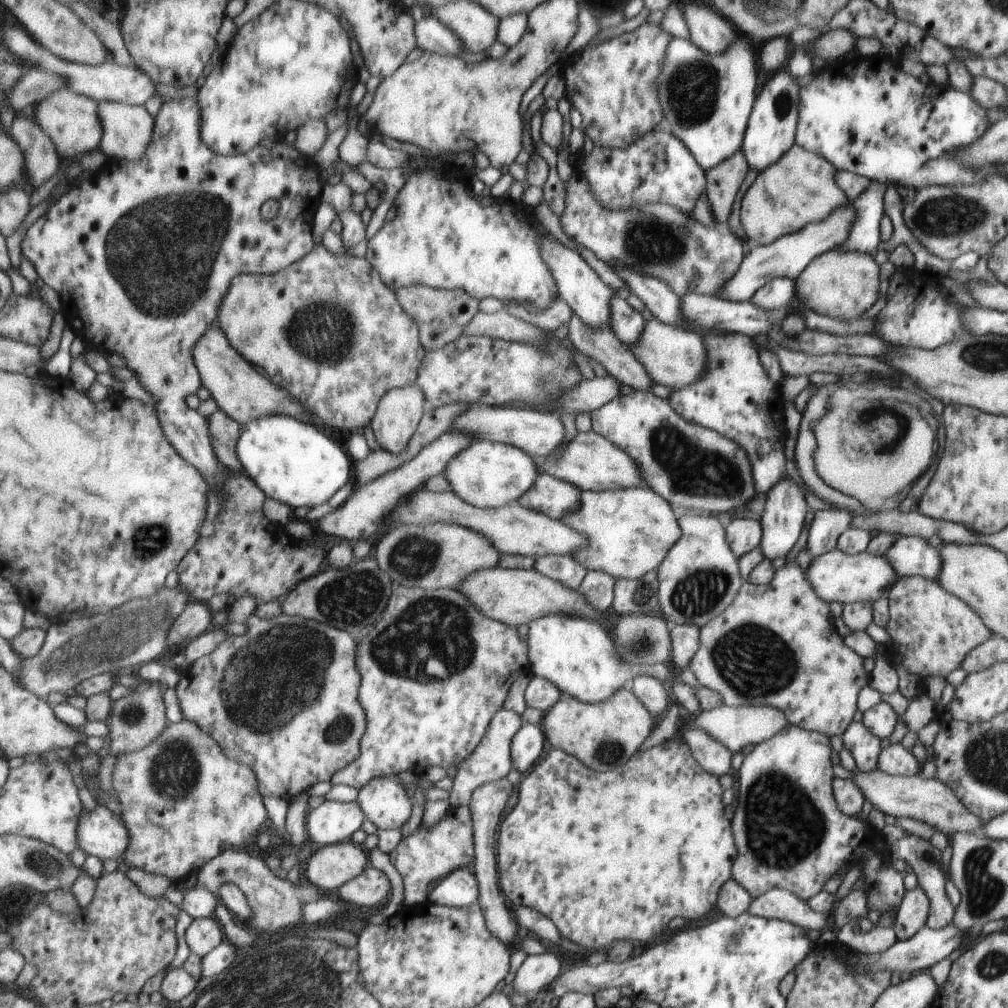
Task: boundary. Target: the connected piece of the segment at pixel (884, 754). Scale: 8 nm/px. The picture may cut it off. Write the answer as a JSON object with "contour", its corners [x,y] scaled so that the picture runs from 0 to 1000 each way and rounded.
{"contour":[[[894,737],[885,738],[871,748],[870,764],[887,768],[887,770],[909,770],[915,768],[916,758]]]}

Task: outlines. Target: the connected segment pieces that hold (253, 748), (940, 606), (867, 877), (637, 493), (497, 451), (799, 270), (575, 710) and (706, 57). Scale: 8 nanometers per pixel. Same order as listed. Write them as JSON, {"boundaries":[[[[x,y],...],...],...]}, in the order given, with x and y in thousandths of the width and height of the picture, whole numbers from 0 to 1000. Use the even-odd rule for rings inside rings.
{"boundaries":[[[[254,609],[248,613],[248,615],[245,616],[246,618],[246,629],[237,631],[235,630],[234,632],[229,632],[225,637],[222,637],[218,643],[216,643],[213,647],[210,647],[207,651],[202,651],[199,655],[196,655],[192,661],[182,671],[181,676],[178,678],[178,681],[176,682],[176,688],[178,689],[178,692],[180,694],[180,702],[182,704],[184,712],[187,712],[187,714],[190,714],[190,716],[194,716],[200,724],[204,724],[208,730],[212,730],[216,734],[216,736],[219,737],[220,742],[222,742],[222,745],[224,748],[228,750],[228,752],[234,752],[236,756],[240,756],[243,758],[246,758],[246,760],[250,760],[252,764],[254,764],[254,768],[256,768],[256,776],[258,776],[258,784],[260,784],[260,789],[262,791],[267,791],[267,792],[279,792],[283,793],[286,795],[289,795],[293,791],[299,790],[302,786],[305,786],[310,782],[310,780],[313,780],[313,778],[317,778],[317,776],[324,776],[327,775],[329,776],[332,771],[334,771],[335,767],[338,767],[339,764],[342,764],[345,762],[345,760],[350,759],[352,755],[354,755],[355,750],[357,748],[356,744],[356,737],[357,737],[357,732],[359,732],[359,728],[361,728],[361,724],[363,723],[363,706],[361,706],[361,702],[357,700],[357,696],[355,696],[355,687],[356,687],[356,682],[357,682],[357,669],[355,669],[355,665],[353,665],[353,657],[351,657],[351,645],[353,645],[353,639],[351,639],[351,631],[347,629],[347,627],[344,627],[343,625],[335,624],[331,620],[327,620],[321,617],[316,617],[315,615],[308,615],[308,613],[301,613],[300,611],[289,611],[289,610],[284,610],[280,609],[277,612],[274,613],[258,613]],[[329,661],[333,661],[333,681],[341,681],[341,683],[337,683],[337,687],[339,688],[333,688],[327,681],[325,681],[325,685],[315,692],[315,683],[323,677],[323,669],[325,669],[325,665],[329,663]]],[[[915,571],[893,572],[889,580],[881,587],[882,615],[879,626],[885,633],[882,643],[882,653],[886,657],[891,651],[895,651],[894,662],[902,669],[912,670],[919,675],[919,671],[935,671],[938,676],[940,669],[954,661],[954,657],[961,650],[962,645],[969,644],[984,632],[982,623],[978,621],[973,611],[956,597],[941,589],[929,575],[916,573]]],[[[783,717],[772,729],[748,739],[748,744],[739,750],[732,768],[732,796],[726,805],[727,829],[732,849],[727,856],[726,872],[747,891],[766,881],[774,881],[786,885],[798,895],[814,885],[825,869],[839,868],[843,861],[853,857],[858,879],[865,879],[864,885],[858,883],[861,903],[869,903],[874,908],[889,905],[897,889],[895,869],[891,863],[881,859],[879,845],[877,855],[865,855],[865,847],[855,845],[865,827],[861,827],[861,814],[843,811],[830,800],[826,788],[828,754],[822,730],[800,725]]],[[[642,482],[619,486],[577,487],[573,506],[562,510],[557,516],[562,518],[562,522],[568,523],[583,534],[583,542],[566,554],[577,560],[581,566],[595,565],[609,571],[610,575],[630,575],[640,572],[646,566],[652,566],[653,562],[660,557],[663,546],[677,532],[665,500]]],[[[472,438],[460,444],[440,466],[447,488],[473,504],[496,504],[512,499],[532,480],[537,467],[534,456],[512,442],[487,438]]],[[[844,200],[841,204],[831,206],[827,212],[823,212],[823,216],[817,216],[817,220],[808,220],[808,224],[802,223],[799,227],[792,228],[790,232],[782,232],[760,244],[748,245],[743,254],[738,256],[735,267],[716,282],[716,286],[709,294],[722,300],[736,301],[745,299],[748,292],[768,276],[782,275],[789,280],[803,266],[804,260],[841,236],[847,218],[849,218],[849,208]]],[[[617,683],[608,687],[603,694],[593,698],[581,698],[573,692],[558,690],[557,694],[540,708],[537,719],[550,743],[571,750],[587,764],[599,766],[617,760],[629,746],[633,746],[633,742],[645,730],[649,714],[640,698],[627,686],[623,687],[621,683]]],[[[733,34],[716,54],[702,54],[685,40],[667,37],[659,58],[661,62],[657,63],[655,69],[657,73],[653,73],[653,97],[657,97],[659,122],[668,134],[680,142],[691,158],[692,165],[695,165],[700,172],[716,161],[722,160],[734,149],[740,123],[743,123],[742,115],[746,115],[744,109],[748,103],[752,73],[748,50],[742,41],[744,40]]]]}

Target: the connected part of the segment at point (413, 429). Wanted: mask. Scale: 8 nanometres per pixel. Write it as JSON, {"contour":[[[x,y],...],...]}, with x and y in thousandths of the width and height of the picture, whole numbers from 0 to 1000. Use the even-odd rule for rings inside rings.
{"contour":[[[414,382],[388,386],[374,403],[373,413],[367,421],[369,431],[377,444],[387,450],[397,450],[399,446],[403,446],[403,442],[410,437],[423,407],[422,391]]]}

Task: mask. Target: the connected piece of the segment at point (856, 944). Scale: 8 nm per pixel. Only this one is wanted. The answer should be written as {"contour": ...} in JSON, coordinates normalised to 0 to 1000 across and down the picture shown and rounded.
{"contour":[[[837,919],[830,927],[830,935],[844,945],[875,946],[889,935],[886,921],[869,920],[862,925],[854,926],[849,921]]]}

